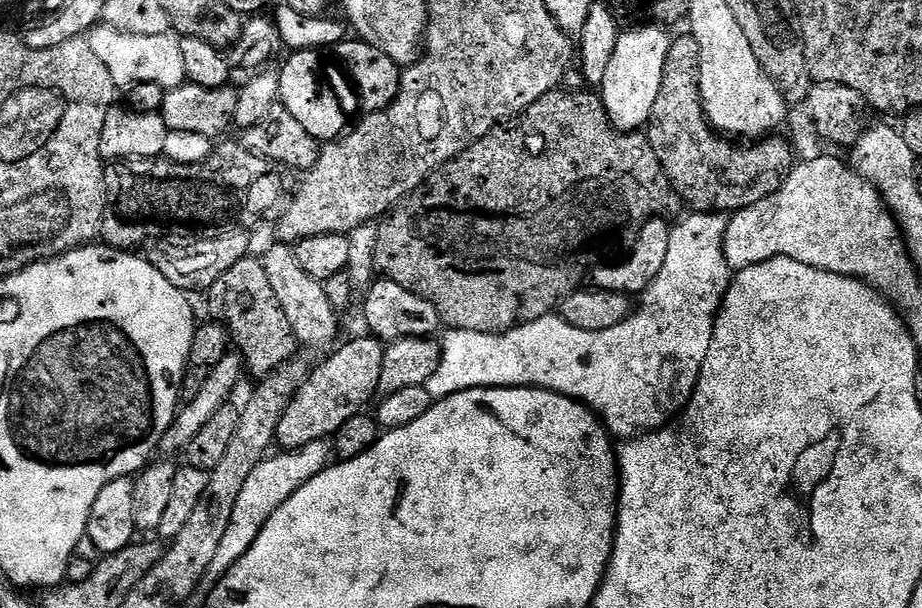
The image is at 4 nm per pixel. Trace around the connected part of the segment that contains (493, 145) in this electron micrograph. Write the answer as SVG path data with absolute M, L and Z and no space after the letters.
M557 90L538 98L538 102L534 102L534 106L527 108L520 116L505 120L503 124L490 130L490 134L470 145L462 155L437 168L419 188L415 188L387 213L378 224L374 266L383 279L398 282L398 286L406 286L406 290L426 298L426 302L430 302L434 310L438 310L441 321L449 329L470 330L478 334L498 334L517 328L519 324L529 324L543 316L553 315L559 309L561 299L577 291L589 279L593 268L631 253L635 249L641 230L650 221L657 218L672 218L668 216L679 217L680 208L682 209L680 195L672 189L668 175L658 162L658 154L654 154L654 146L650 146L643 131L622 132L615 128L604 109L603 99L595 91Z

